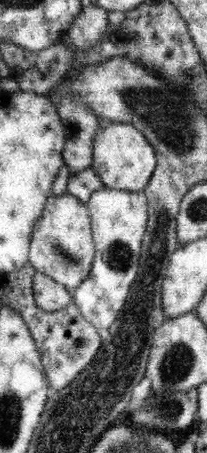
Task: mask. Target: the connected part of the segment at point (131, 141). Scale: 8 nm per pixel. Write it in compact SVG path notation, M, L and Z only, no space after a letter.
M104 123L94 138L92 168L106 188L123 191L144 191L157 164L155 149L141 131L128 123Z

